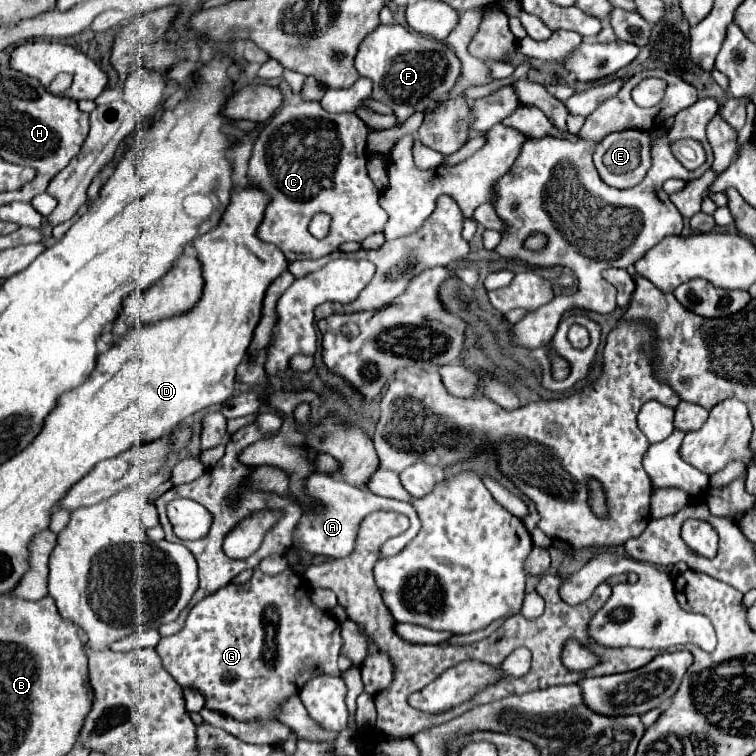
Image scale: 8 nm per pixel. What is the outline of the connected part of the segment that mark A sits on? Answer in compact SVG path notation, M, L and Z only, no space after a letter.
M314 472L306 480L306 492L320 502L320 510L312 512L312 514L304 512L300 524L298 524L296 532L294 532L294 544L296 544L298 550L306 550L310 554L324 554L324 556L330 556L330 558L344 558L344 556L348 556L354 550L354 540L356 540L360 522L368 514L372 514L376 510L394 510L394 512L402 512L402 514L406 514L410 518L408 532L390 538L382 545L380 549L382 558L398 554L420 530L420 518L418 518L418 514L416 514L412 504L400 502L400 500L392 500L392 498L382 498L382 496L372 494L368 490L360 490L360 488L340 480L340 478L332 478L328 474Z

